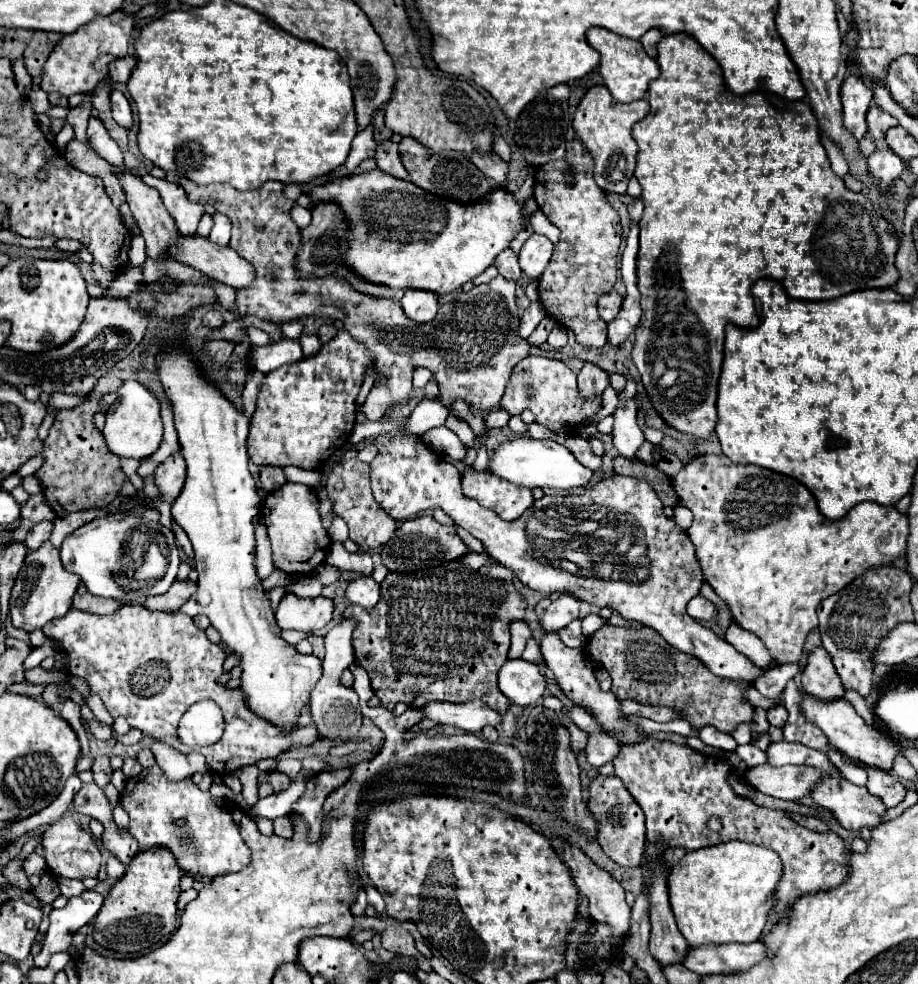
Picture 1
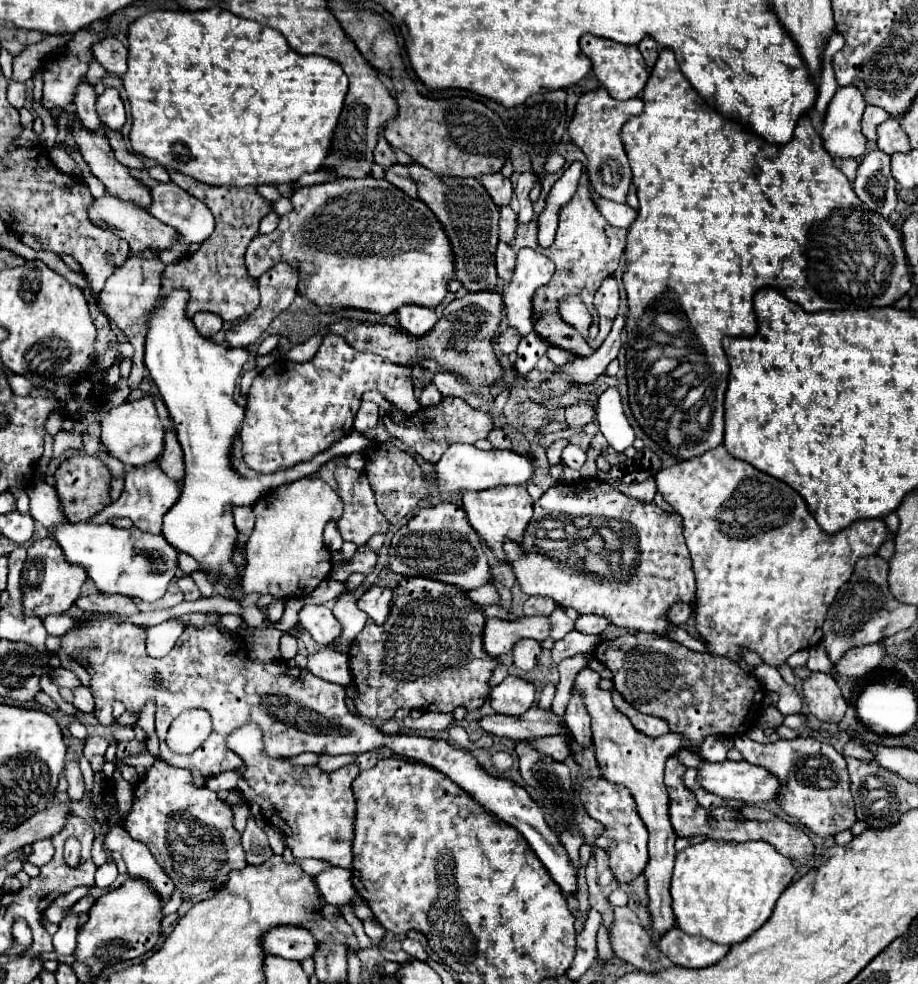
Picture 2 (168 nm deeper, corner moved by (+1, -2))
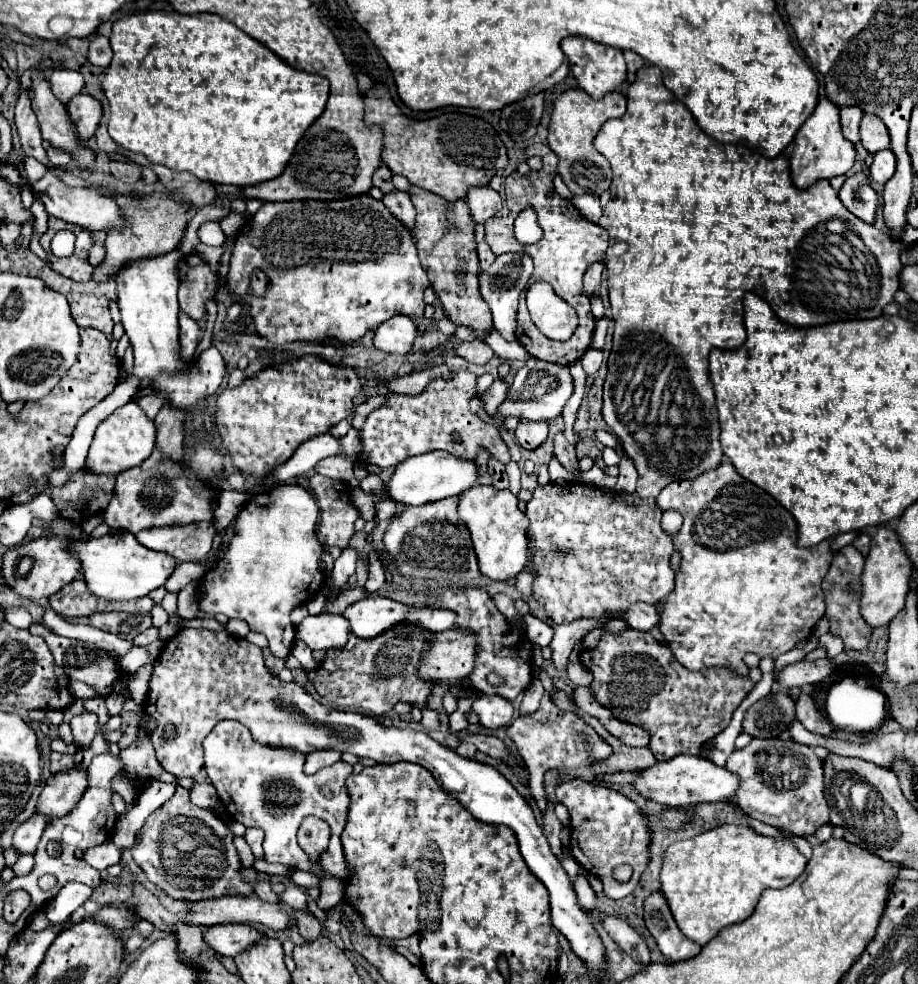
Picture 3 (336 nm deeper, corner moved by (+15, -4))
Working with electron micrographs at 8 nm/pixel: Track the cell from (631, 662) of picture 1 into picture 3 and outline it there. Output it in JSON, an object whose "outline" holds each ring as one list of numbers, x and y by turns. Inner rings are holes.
{"outline":[[631,629,625,635,607,635,603,633,601,641,595,649,583,649,579,661,593,673,593,693,601,705,609,707,611,713,627,723,641,725,651,735,651,751,659,761,669,761,677,753,697,755,699,747,709,739,717,737,731,721,733,711,739,707,743,697,747,695,745,679,729,673,727,669,705,669,705,671,689,671,681,665,669,645,653,639,651,633]]}

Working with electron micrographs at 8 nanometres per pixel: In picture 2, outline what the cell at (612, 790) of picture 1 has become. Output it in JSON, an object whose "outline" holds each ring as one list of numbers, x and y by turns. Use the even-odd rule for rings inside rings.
{"outline":[[589,777,581,783,579,801,587,809,587,813,603,825,603,833,599,839,595,839,595,845,601,847,609,855,609,867,619,883,631,883,635,877,639,877,647,867,647,837,649,831,645,823,639,819,635,801,631,799,631,793,623,785,609,783,603,777]]}

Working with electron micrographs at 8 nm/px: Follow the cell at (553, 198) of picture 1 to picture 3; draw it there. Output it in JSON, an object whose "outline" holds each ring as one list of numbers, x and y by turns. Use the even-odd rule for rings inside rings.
{"outline":[[533,143,531,147,525,149,525,155,539,155,543,159,543,171,539,171,539,173,531,171,529,175,515,175,515,177,511,173,505,179,505,189,503,191,505,191,505,201,507,201,511,213,507,217,503,217,503,219,493,217,493,219,485,221,485,241,489,243,489,247,493,249,495,255,525,249,531,255,533,263,535,263,535,271,533,271,531,281,549,283,553,289,557,289,557,293,567,303,571,303,577,309,577,315,579,315,579,331,577,331,577,335,573,339,569,339,569,341,553,341,553,339,545,337,537,327,533,327,531,317,529,317,529,309,527,309,527,303,525,303,525,293,521,295,521,301,519,301,517,341,533,357,559,365,559,357,581,357,589,349,593,329,595,329,595,317,591,313,591,303,583,293,583,275,593,263,605,259,609,235,597,223,591,223,585,217,581,217,581,213,573,207,571,201,567,201,567,199,557,195,557,191,553,187,553,179,557,177,557,155,549,149,549,145],[529,205,537,209,539,225,541,225,545,235,543,235,543,239,539,243,529,245,529,247,521,247,517,243,517,239,513,237,513,219,519,215,519,211,523,211]]}

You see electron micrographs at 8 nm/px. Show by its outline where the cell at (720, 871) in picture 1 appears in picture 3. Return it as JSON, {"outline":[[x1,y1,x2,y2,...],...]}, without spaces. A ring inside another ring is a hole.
{"outline":[[721,825,693,839,677,841,663,853,661,893,681,933,703,947,723,927,749,919,765,889,793,883,805,863,807,859,787,839,765,837,751,827]]}

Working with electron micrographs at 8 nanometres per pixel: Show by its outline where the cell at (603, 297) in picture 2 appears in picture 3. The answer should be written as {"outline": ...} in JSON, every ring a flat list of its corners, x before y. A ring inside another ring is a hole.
{"outline":[[597,263,597,265,591,265,591,269,587,269,587,273,585,273,583,287,585,287,585,293,587,293,589,299,599,297,603,269,605,269,605,265,603,265,603,263]]}

